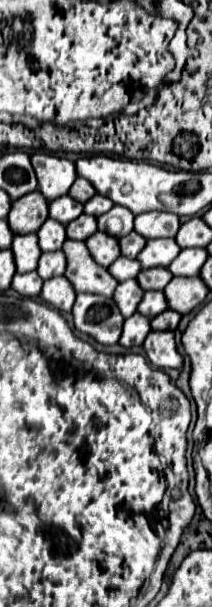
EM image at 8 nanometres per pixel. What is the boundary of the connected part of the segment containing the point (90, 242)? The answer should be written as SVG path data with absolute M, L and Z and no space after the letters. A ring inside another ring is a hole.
M97 231L93 237L89 237L87 241L87 247L93 255L93 259L103 265L103 267L109 267L119 255L121 255L121 247L119 247L119 239L109 235L109 233L101 233Z

